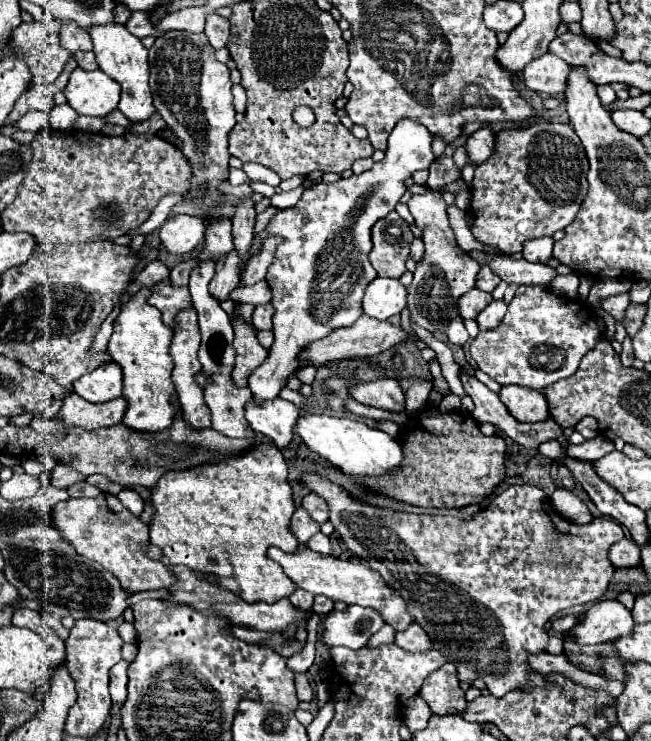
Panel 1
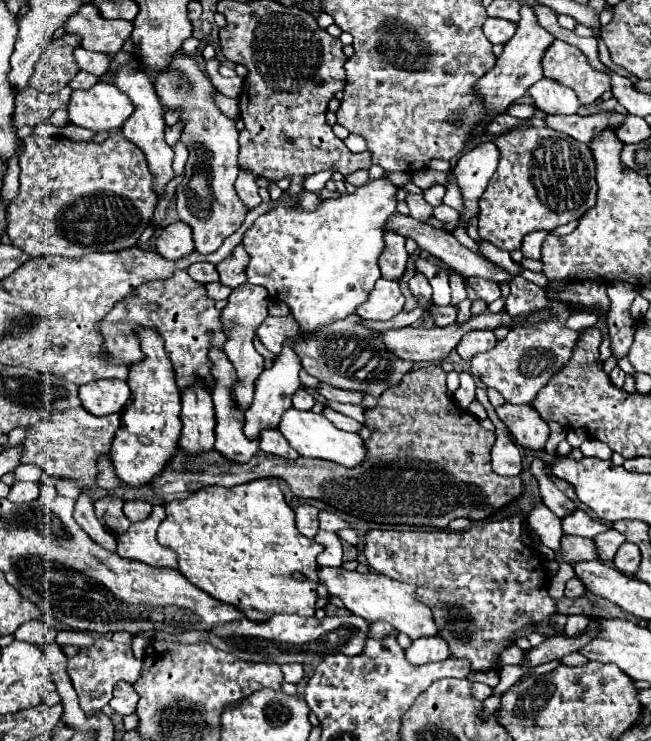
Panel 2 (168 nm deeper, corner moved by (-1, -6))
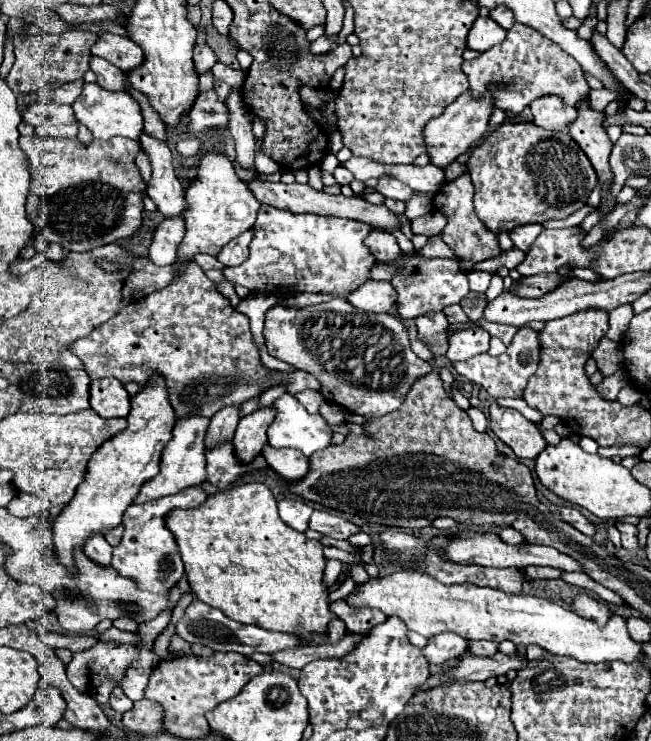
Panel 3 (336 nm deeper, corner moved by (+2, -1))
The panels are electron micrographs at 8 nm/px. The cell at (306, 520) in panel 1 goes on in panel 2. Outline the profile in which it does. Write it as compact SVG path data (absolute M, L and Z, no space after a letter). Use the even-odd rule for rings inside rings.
M299 505L295 509L295 521L299 533L305 535L307 539L313 539L317 535L319 521L317 521L317 509L313 505Z

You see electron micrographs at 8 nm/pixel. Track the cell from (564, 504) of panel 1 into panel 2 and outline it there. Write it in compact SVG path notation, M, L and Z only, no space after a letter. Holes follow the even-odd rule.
M577 509L571 515L565 515L561 519L561 525L565 535L579 535L579 537L591 537L591 539L609 529L609 525L601 525L599 521L591 519L583 509Z

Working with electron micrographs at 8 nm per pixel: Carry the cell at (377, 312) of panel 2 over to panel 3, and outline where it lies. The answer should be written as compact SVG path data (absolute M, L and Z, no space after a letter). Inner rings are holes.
M368 280L364 286L358 286L348 294L348 302L364 312L388 312L396 302L396 290L390 286L390 282L376 282Z

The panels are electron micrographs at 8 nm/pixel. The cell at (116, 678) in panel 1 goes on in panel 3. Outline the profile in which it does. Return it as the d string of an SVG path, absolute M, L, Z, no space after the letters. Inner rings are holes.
M116 686L114 692L112 692L112 696L110 696L110 706L112 706L116 712L124 714L124 712L128 712L128 710L132 708L132 700L122 692L120 686Z

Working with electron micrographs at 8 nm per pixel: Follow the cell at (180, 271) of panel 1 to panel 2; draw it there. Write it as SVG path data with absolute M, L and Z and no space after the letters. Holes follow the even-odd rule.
M195 263L187 269L187 273L197 281L197 283L211 283L215 281L215 265L211 263Z

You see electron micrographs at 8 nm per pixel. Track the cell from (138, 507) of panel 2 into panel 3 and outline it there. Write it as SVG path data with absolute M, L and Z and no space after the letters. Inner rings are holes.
M190 416L190 418L182 418L176 422L174 432L172 432L172 440L168 442L168 446L164 448L162 454L162 464L160 464L160 474L156 474L156 478L152 478L152 482L146 482L140 488L140 494L136 496L136 504L144 504L148 500L156 500L168 494L176 494L188 486L194 484L202 484L206 480L206 448L204 448L204 438L206 438L206 428L208 428L208 418L202 416Z

